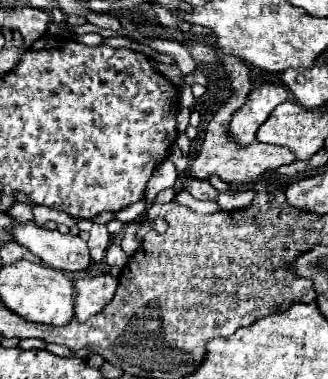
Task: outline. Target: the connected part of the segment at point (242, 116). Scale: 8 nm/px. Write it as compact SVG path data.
M264 83L248 95L246 105L232 117L230 131L232 137L240 145L248 145L256 139L258 127L268 119L272 109L288 99L288 91L282 85L274 83Z

